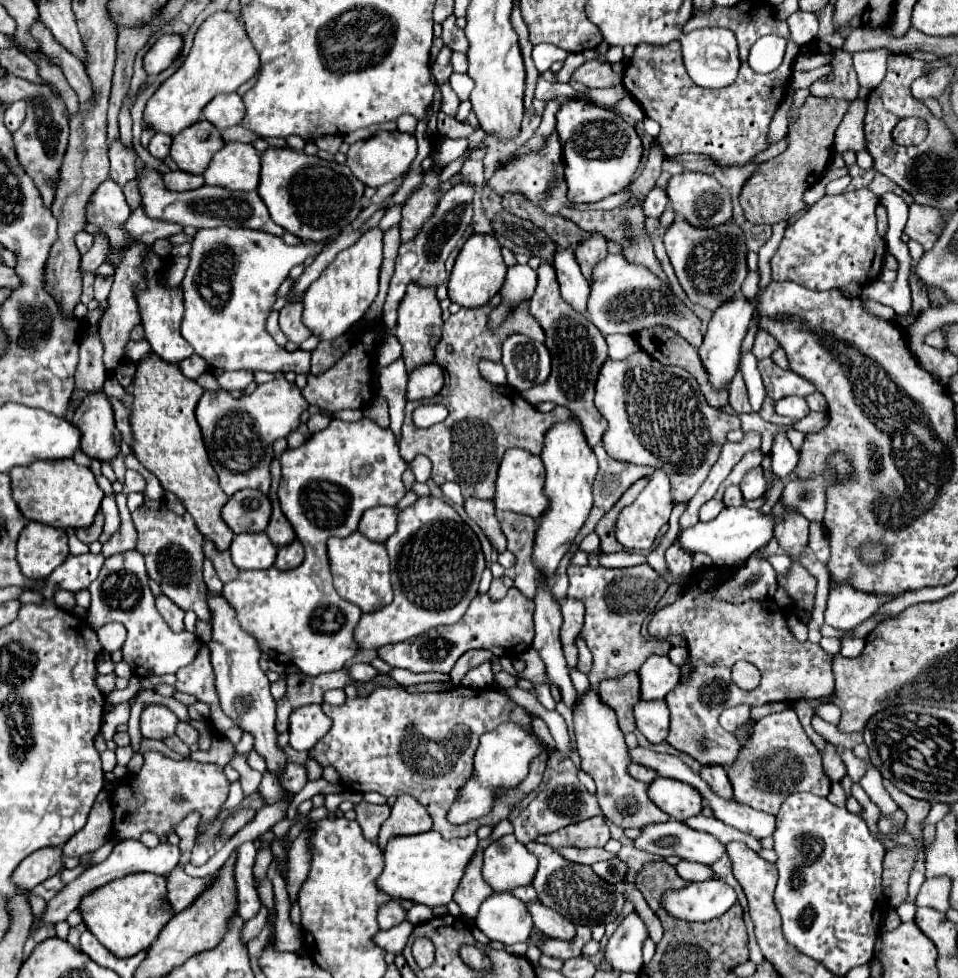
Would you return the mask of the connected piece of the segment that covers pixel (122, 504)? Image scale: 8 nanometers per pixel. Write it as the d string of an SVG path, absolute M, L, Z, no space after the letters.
M121 492L121 494L115 496L115 500L117 500L119 516L121 516L121 526L119 526L119 530L103 544L103 556L111 556L111 554L117 554L117 552L131 550L131 548L135 548L135 542L137 542L137 532L135 532L131 514L129 514L129 510L127 510L127 494Z

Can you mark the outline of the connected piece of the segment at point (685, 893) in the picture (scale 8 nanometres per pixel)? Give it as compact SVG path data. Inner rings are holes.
M709 880L687 884L681 890L667 890L661 898L661 906L677 920L685 922L709 922L725 914L737 902L735 890L723 880Z

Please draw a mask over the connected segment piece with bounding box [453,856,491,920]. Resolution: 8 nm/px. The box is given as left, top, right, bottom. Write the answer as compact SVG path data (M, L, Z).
M475 856L465 870L465 876L457 888L457 894L453 896L453 900L461 908L461 916L469 920L477 916L481 902L487 896L491 896L491 886L481 876L481 864L483 864L483 856Z

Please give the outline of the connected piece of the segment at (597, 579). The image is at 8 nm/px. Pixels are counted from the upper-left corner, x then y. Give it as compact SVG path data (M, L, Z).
M649 564L623 570L611 570L603 566L569 566L567 576L567 596L583 600L585 604L585 624L581 636L587 640L587 646L593 654L593 668L587 674L593 686L599 686L601 680L621 678L639 670L649 654L667 654L671 650L671 642L667 640L645 640L641 636L641 622L653 612L655 604L667 590L667 582Z

